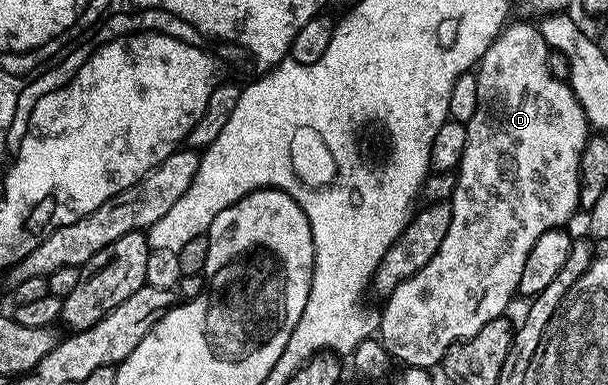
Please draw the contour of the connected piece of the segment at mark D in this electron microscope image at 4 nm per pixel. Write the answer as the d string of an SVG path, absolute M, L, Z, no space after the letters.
M512 22L493 40L490 50L486 50L486 54L475 69L478 82L478 110L474 110L474 118L470 118L467 122L466 150L460 159L460 167L456 172L457 186L450 199L452 205L450 230L446 230L446 238L442 238L442 246L438 246L438 254L434 254L434 258L430 258L430 262L426 262L422 270L403 280L386 297L383 301L384 309L381 307L378 312L380 318L378 339L388 351L389 357L393 361L401 360L401 365L410 368L435 369L435 364L437 367L443 361L446 350L450 350L452 344L469 340L471 336L478 334L478 330L482 330L482 326L486 326L486 322L505 315L509 311L507 308L512 295L514 297L517 295L522 278L522 266L526 266L526 258L534 247L534 242L538 242L538 238L542 238L546 230L564 228L567 220L580 208L580 163L584 148L590 139L590 125L582 106L576 100L576 95L572 93L571 84L559 80L551 73L548 65L549 51L548 44L542 38L540 29L535 23Z

